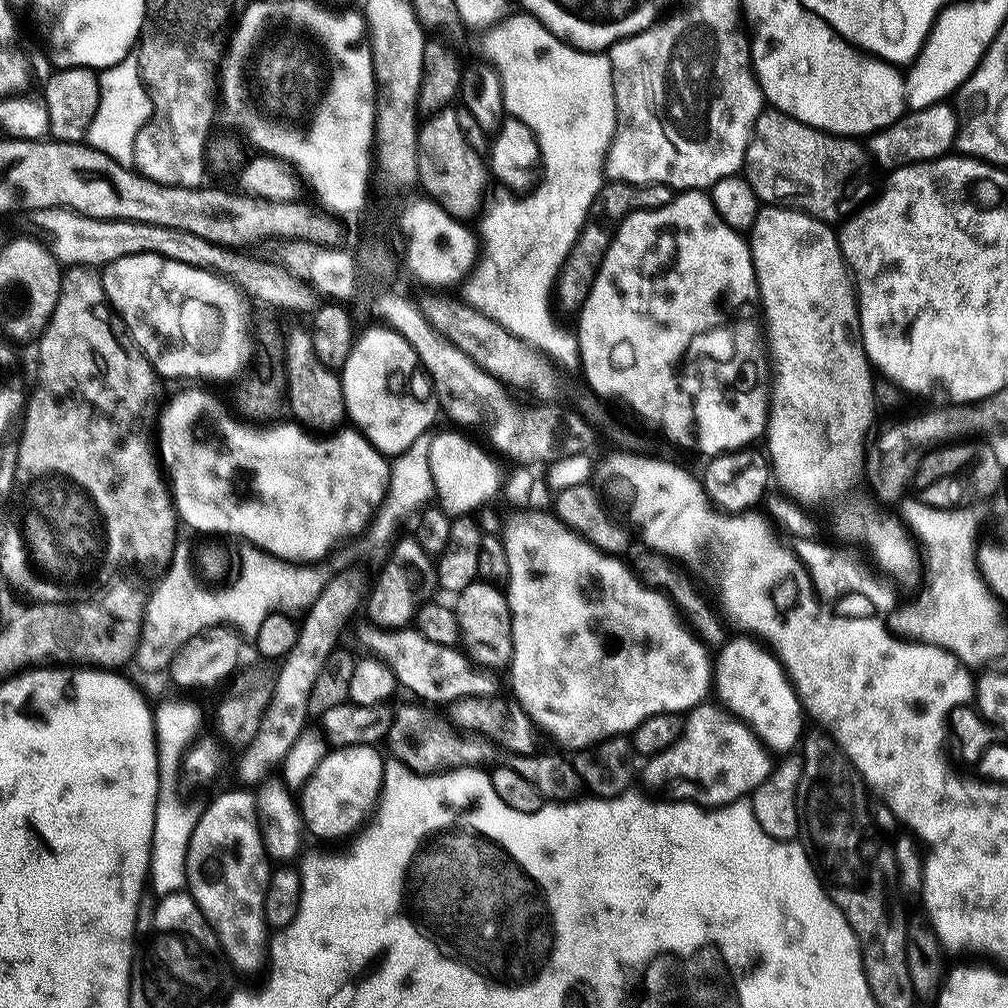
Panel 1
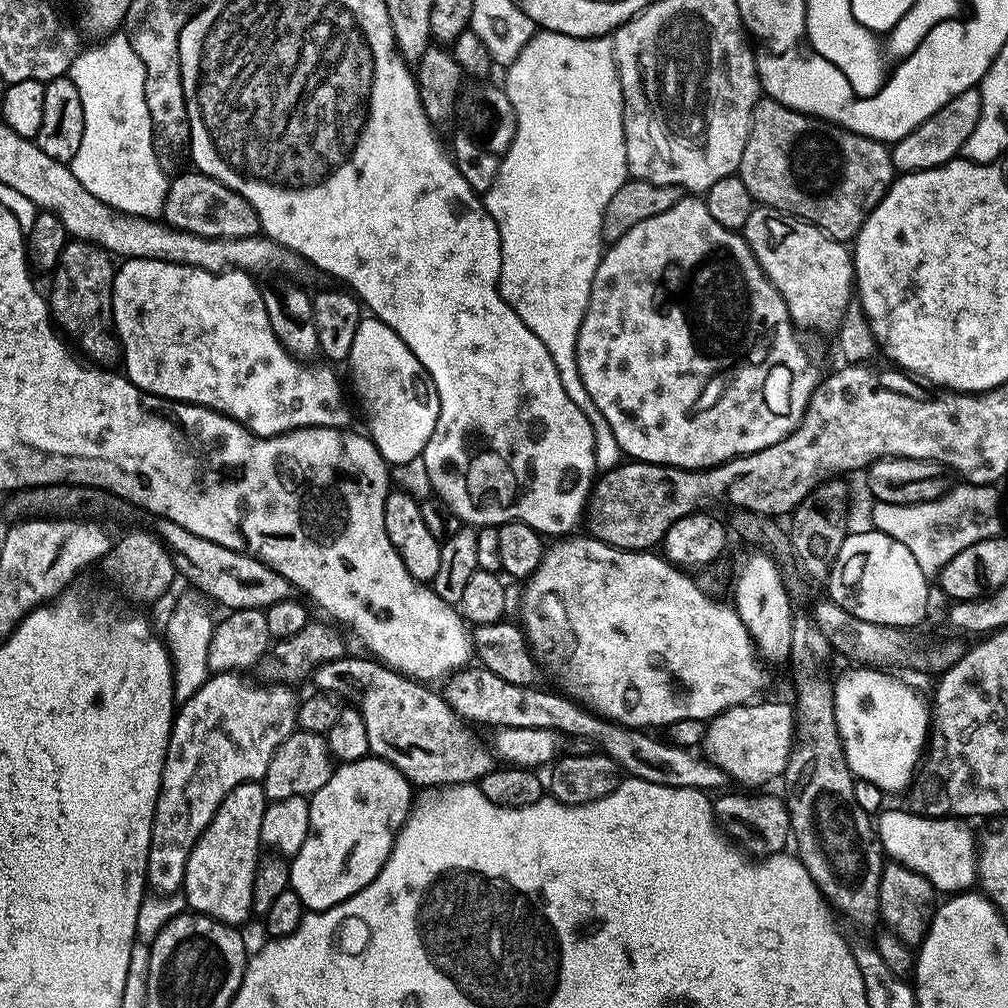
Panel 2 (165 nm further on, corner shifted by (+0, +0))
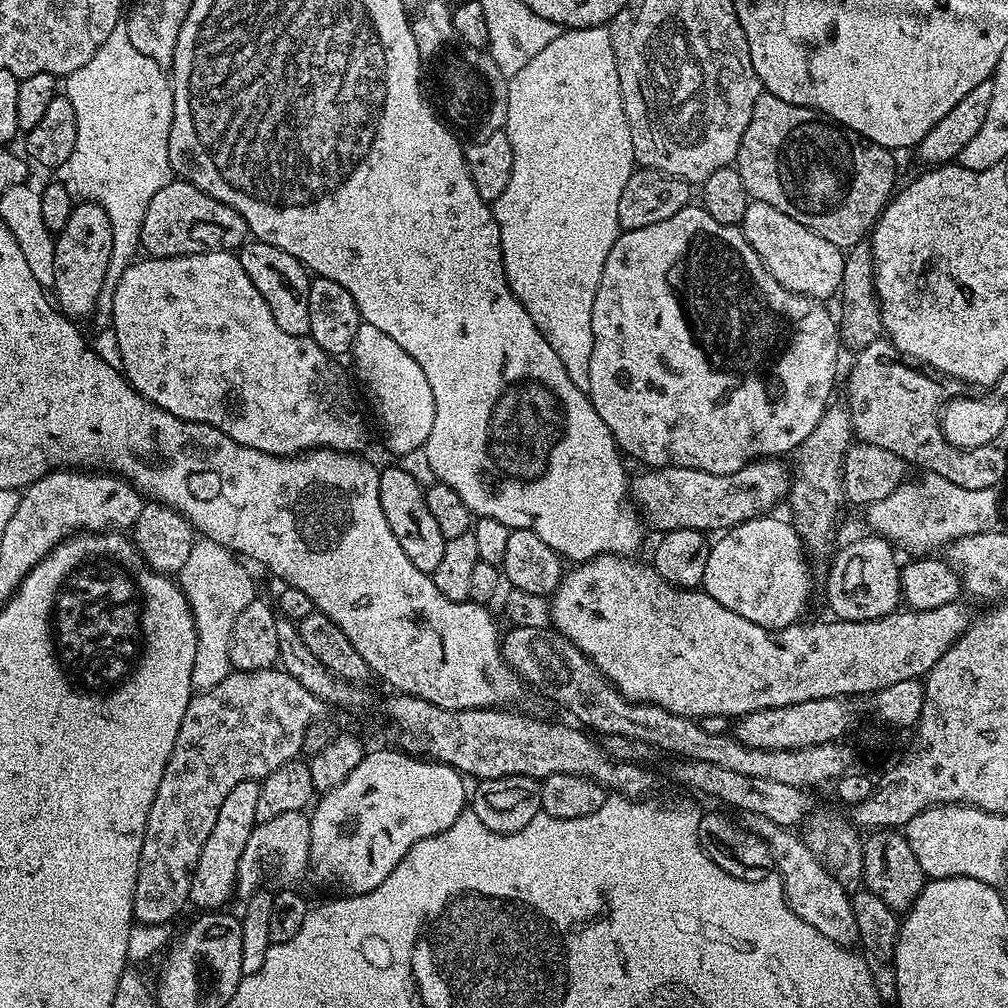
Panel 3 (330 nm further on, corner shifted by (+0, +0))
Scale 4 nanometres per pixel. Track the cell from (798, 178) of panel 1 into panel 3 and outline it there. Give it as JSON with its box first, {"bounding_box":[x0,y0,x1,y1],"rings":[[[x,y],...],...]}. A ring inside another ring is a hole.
{"bounding_box":[734,91,897,250],"rings":[[[761,91],[754,102],[754,114],[750,114],[750,126],[746,126],[746,134],[742,134],[734,167],[752,200],[761,200],[774,206],[774,210],[782,210],[782,214],[794,218],[794,222],[826,238],[826,242],[834,242],[834,246],[847,250],[871,233],[897,187],[896,160],[892,156],[895,155],[889,149],[865,140],[813,108],[794,106]]]}

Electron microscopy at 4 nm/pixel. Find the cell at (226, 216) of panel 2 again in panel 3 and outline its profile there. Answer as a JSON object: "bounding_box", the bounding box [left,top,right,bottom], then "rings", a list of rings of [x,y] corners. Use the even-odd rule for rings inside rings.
{"bounding_box":[140,178,248,259],"rings":[[[176,178],[150,200],[140,243],[147,255],[160,259],[193,256],[194,253],[234,252],[247,241],[248,235],[248,224],[236,210],[198,190],[192,183]]]}

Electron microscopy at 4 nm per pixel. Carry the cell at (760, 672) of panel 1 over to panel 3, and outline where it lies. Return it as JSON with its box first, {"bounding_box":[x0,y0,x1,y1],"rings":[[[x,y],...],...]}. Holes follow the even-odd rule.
{"bounding_box":[702,514,812,630],"rings":[[[765,514],[754,520],[742,522],[736,528],[729,528],[711,545],[706,558],[706,574],[702,585],[708,593],[726,610],[734,610],[742,618],[769,630],[788,628],[797,623],[812,596],[812,572],[808,569],[806,545],[787,519],[779,520],[776,514]]]}

